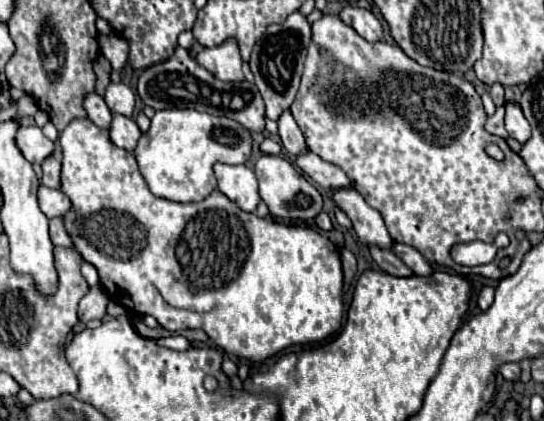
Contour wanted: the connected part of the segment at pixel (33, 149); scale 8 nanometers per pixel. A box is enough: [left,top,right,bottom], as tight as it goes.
[16,126,54,164]

